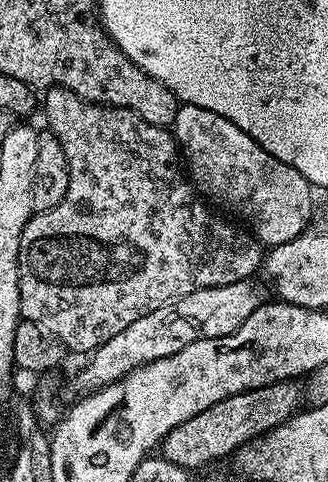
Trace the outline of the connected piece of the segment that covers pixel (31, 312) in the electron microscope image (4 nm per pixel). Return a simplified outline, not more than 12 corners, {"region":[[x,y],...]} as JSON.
{"region":[[41,98],[69,192],[19,237],[19,313],[68,351],[240,282],[170,129]]}

